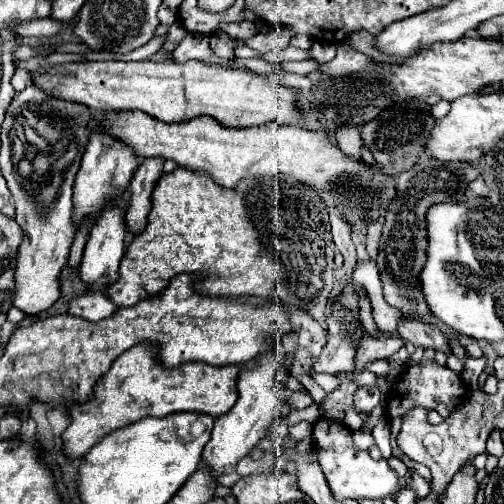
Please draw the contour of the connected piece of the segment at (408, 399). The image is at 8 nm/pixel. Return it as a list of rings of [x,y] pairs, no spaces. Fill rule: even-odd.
[[[422,358],[418,364],[406,368],[392,384],[386,400],[386,418],[390,426],[392,440],[396,440],[400,426],[402,426],[402,416],[414,408],[414,406],[424,406],[430,410],[440,410],[440,414],[450,414],[454,408],[458,408],[464,400],[468,398],[468,386],[462,382],[460,374],[452,372],[448,366],[440,366],[436,360]]]

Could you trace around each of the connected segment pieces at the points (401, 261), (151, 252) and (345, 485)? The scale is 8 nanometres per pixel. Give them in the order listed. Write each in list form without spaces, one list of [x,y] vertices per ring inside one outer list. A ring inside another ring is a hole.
[[[422,156],[414,168],[402,172],[396,178],[396,196],[388,206],[386,212],[386,224],[380,240],[380,252],[378,252],[378,270],[380,270],[380,280],[384,284],[384,300],[410,314],[412,310],[422,310],[418,318],[426,320],[428,324],[432,322],[428,304],[424,300],[418,274],[422,270],[424,260],[424,248],[426,248],[426,210],[432,204],[438,202],[462,202],[466,198],[466,188],[468,182],[478,176],[478,170],[472,164],[466,162],[446,162],[440,164],[438,160],[428,160]]]
[[[178,168],[172,174],[164,174],[160,178],[160,182],[156,184],[156,190],[152,194],[152,210],[148,216],[148,226],[142,234],[138,234],[130,246],[128,252],[122,258],[120,264],[120,278],[118,282],[114,282],[112,286],[108,286],[104,292],[106,296],[118,306],[118,308],[130,308],[136,306],[140,300],[158,296],[160,292],[166,290],[166,284],[170,284],[170,280],[176,274],[182,272],[194,272],[204,274],[200,282],[196,282],[195,288],[198,292],[208,294],[209,296],[260,296],[260,298],[278,298],[284,304],[296,306],[300,310],[306,310],[314,320],[318,320],[320,324],[324,322],[324,310],[330,302],[330,294],[334,290],[334,242],[332,242],[332,232],[330,232],[330,220],[328,220],[328,208],[324,204],[322,198],[318,198],[318,192],[314,192],[314,188],[306,188],[306,184],[294,180],[292,176],[288,176],[288,180],[280,178],[280,176],[272,176],[272,178],[246,178],[242,180],[234,190],[222,188],[218,186],[212,176],[206,176],[206,172],[194,172],[194,170],[186,170],[186,168]]]
[[[320,416],[312,426],[312,438],[316,442],[320,466],[322,466],[322,472],[326,476],[326,482],[328,482],[334,498],[338,498],[338,500],[346,500],[346,498],[382,500],[384,496],[388,496],[388,494],[394,496],[404,488],[404,484],[400,482],[400,478],[388,466],[386,460],[374,460],[368,452],[362,452],[354,446],[352,432],[344,426],[344,422]]]

